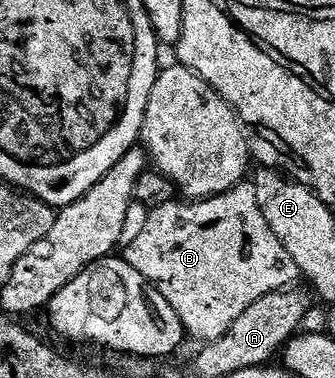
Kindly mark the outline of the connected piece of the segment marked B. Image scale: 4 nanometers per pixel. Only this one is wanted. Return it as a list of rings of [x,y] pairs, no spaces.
[[[253,184],[237,185],[234,189],[229,189],[227,193],[207,197],[205,201],[182,203],[186,205],[178,204],[161,205],[158,209],[149,210],[150,213],[144,231],[133,240],[130,246],[124,249],[124,259],[129,265],[136,267],[136,271],[140,271],[140,275],[144,275],[144,279],[158,289],[160,295],[164,295],[164,299],[168,299],[168,303],[172,303],[172,311],[176,311],[176,315],[180,315],[180,323],[186,328],[187,334],[191,338],[195,337],[198,343],[220,339],[220,335],[224,335],[228,331],[228,327],[232,327],[232,323],[236,323],[236,319],[240,319],[240,315],[244,315],[244,311],[248,311],[248,307],[252,307],[252,303],[256,303],[256,299],[260,299],[269,293],[289,289],[297,282],[294,280],[299,279],[300,272],[296,263],[293,262],[292,256],[288,255],[283,243],[280,243],[276,235],[273,234],[272,228],[264,219],[264,215],[261,214]]]

